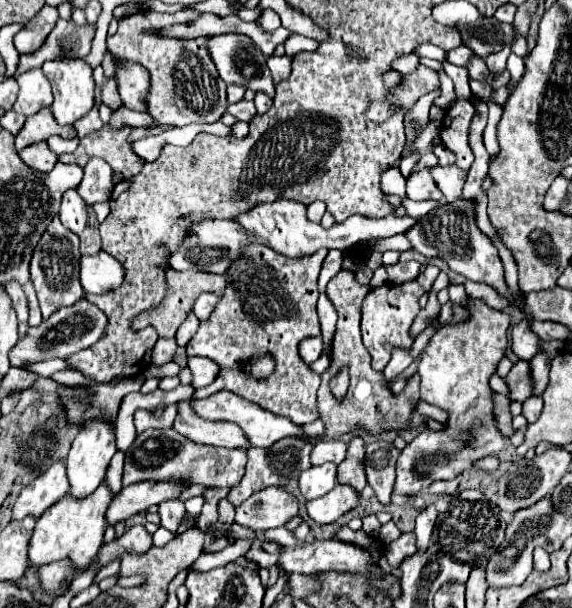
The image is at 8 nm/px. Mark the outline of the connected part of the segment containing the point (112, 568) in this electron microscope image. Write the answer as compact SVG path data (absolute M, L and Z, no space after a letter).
M120 559L114 560L105 566L105 568L101 568L99 572L97 572L97 576L95 576L95 584L99 584L103 578L107 578L107 576L115 576L115 574L119 574L120 571Z

